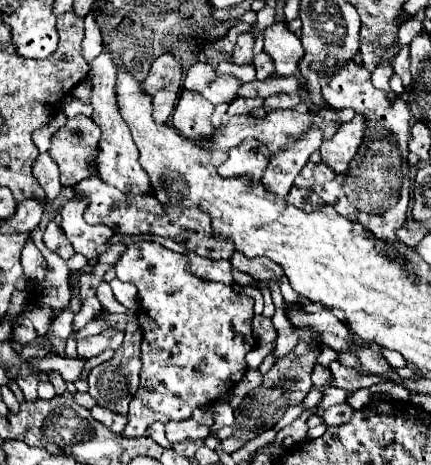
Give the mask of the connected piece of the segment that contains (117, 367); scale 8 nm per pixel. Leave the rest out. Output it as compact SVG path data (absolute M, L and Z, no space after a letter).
M129 312L129 322L125 328L125 340L123 346L119 346L119 350L115 350L113 358L109 362L103 362L101 366L93 368L89 372L89 394L97 400L99 406L115 410L119 414L127 414L129 410L129 402L135 394L135 390L139 388L139 370L141 370L141 340L143 340L143 330L139 330L139 322L135 322L135 312Z

